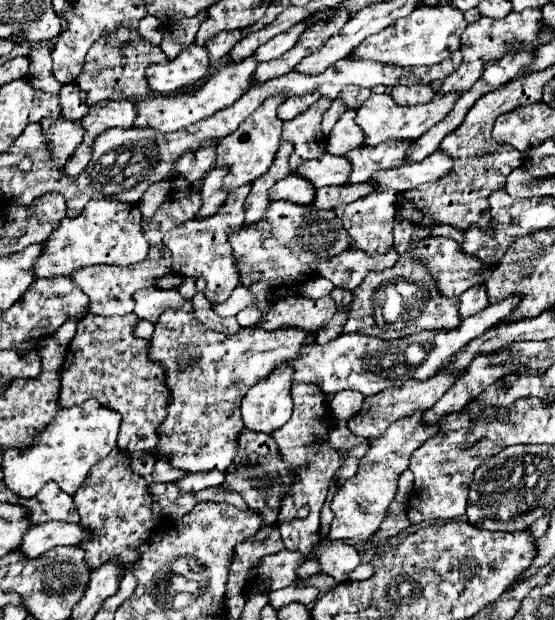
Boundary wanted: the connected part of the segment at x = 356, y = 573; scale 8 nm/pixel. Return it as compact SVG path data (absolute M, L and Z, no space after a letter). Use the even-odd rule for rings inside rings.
M360 564L358 568L354 569L348 574L350 580L365 580L371 578L374 575L374 568L370 564Z

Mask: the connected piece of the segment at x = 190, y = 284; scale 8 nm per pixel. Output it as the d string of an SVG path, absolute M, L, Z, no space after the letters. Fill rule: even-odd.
M183 277L183 282L177 290L184 298L192 298L196 294L196 279L194 277Z

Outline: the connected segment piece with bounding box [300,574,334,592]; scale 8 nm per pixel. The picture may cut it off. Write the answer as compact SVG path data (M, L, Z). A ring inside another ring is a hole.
M316 574L316 576L312 576L312 578L304 580L304 582L300 582L300 584L312 584L312 586L318 588L320 592L324 592L324 590L330 590L330 588L332 588L334 578L332 578L332 576L326 576L326 574Z

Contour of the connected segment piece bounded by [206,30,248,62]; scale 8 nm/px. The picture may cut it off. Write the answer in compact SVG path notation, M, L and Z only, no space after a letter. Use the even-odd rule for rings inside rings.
M236 30L236 32L220 32L218 36L210 38L206 42L206 48L210 52L210 62L218 62L224 56L228 56L228 52L232 50L232 44L236 44L236 40L240 40L240 36L244 36L248 30Z

